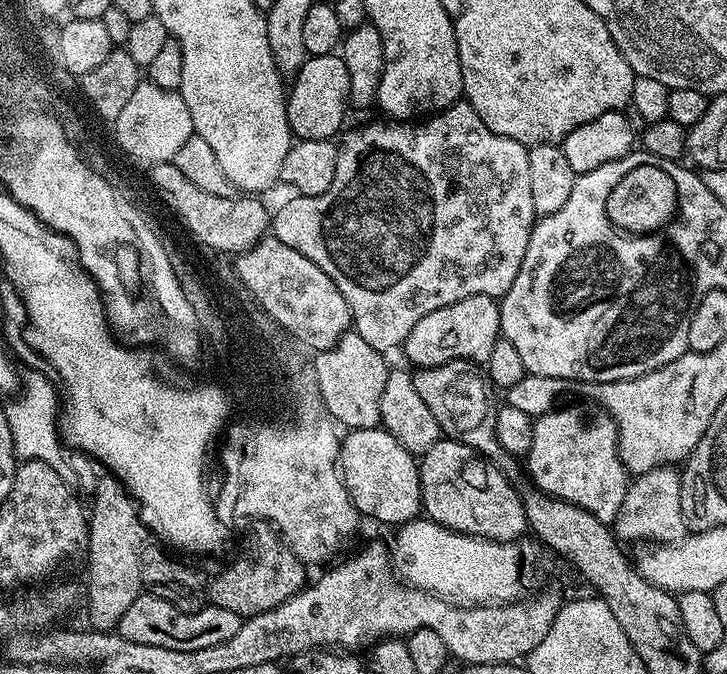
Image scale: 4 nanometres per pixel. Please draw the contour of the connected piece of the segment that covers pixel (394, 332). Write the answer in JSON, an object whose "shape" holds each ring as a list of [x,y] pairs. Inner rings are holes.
{"shape":[[[461,98],[456,103],[450,105],[449,108],[444,109],[444,111],[421,119],[419,122],[384,123],[388,124],[364,124],[361,128],[352,129],[349,127],[343,133],[343,136],[345,135],[344,141],[339,141],[336,150],[334,182],[330,182],[330,190],[325,190],[322,194],[314,194],[313,196],[289,195],[289,200],[277,212],[275,209],[274,215],[270,220],[270,232],[271,235],[277,236],[282,242],[286,242],[286,246],[290,246],[290,250],[298,250],[298,254],[306,254],[306,258],[310,258],[310,262],[314,262],[314,266],[318,266],[322,270],[326,270],[326,274],[330,274],[334,286],[338,286],[338,290],[342,290],[342,298],[346,298],[346,306],[350,306],[352,328],[362,338],[362,342],[367,342],[369,346],[374,346],[374,350],[388,354],[391,353],[391,348],[399,349],[403,345],[404,339],[410,334],[410,330],[414,330],[415,324],[422,318],[426,318],[426,314],[430,314],[430,310],[438,310],[442,306],[450,306],[454,302],[462,302],[462,298],[470,298],[474,294],[503,298],[506,290],[510,290],[510,286],[514,286],[514,278],[518,278],[518,270],[522,266],[522,258],[526,256],[526,246],[530,242],[532,226],[536,223],[538,217],[534,210],[534,197],[530,191],[530,158],[528,157],[528,148],[525,144],[518,142],[514,138],[506,138],[505,136],[494,134],[494,130],[490,130],[490,126],[486,126],[486,122],[482,122],[482,118],[478,118],[478,113],[474,111],[474,106],[470,106],[467,100]]]}

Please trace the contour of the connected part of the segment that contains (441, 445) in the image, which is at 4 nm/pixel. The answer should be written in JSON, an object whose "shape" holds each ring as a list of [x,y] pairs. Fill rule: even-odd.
{"shape":[[[441,438],[438,442],[434,442],[434,446],[430,446],[430,450],[426,450],[424,456],[419,457],[418,463],[420,465],[420,502],[422,505],[422,512],[427,519],[433,520],[435,524],[441,524],[443,528],[461,532],[463,536],[480,536],[483,540],[497,540],[503,544],[519,541],[521,539],[519,536],[522,535],[523,532],[527,533],[529,531],[528,519],[524,513],[524,501],[521,493],[519,491],[516,493],[517,485],[509,480],[507,475],[501,472],[500,469],[488,459],[488,457],[481,456],[476,449],[466,446],[457,440]]]}

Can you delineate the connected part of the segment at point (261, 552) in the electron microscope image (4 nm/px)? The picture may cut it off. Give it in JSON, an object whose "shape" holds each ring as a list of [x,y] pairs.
{"shape":[[[256,522],[253,525],[240,557],[206,584],[211,607],[234,610],[234,614],[241,618],[257,616],[286,602],[306,584],[305,565],[297,560],[283,539],[267,523]]]}

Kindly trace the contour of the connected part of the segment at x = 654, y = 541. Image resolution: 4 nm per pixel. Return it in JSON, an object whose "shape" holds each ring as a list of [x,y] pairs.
{"shape":[[[675,467],[655,468],[643,472],[629,483],[626,498],[622,498],[622,508],[618,510],[614,521],[614,535],[617,540],[639,545],[647,542],[649,545],[678,544],[685,536],[689,535],[688,523],[682,518],[682,486],[680,485],[680,472]]]}

